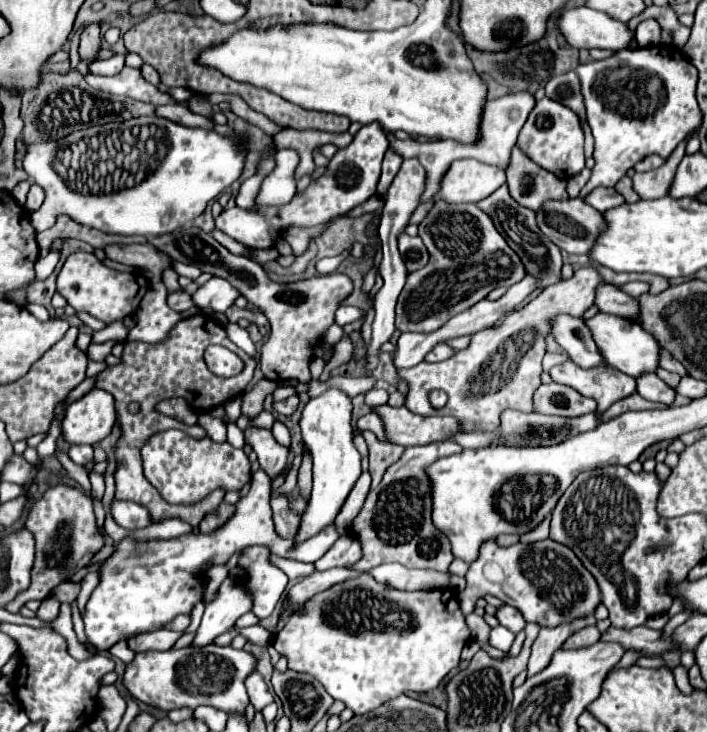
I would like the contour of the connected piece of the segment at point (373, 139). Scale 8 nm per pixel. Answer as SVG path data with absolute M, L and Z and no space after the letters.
M362 126L360 132L354 136L352 144L340 148L334 158L328 162L324 174L318 180L312 180L304 192L296 192L288 204L282 206L260 206L254 204L252 210L244 208L230 208L224 210L216 218L216 228L230 234L234 240L242 242L248 248L272 248L276 240L288 226L310 228L322 222L332 220L334 216L346 214L354 206L366 202L370 196L376 194L376 184L380 178L380 164L384 152L388 150L388 140L384 136L382 126Z

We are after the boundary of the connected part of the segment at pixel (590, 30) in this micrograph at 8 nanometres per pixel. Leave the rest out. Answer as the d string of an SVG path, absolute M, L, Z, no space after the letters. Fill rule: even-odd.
M588 6L568 8L558 16L558 30L564 40L574 48L628 48L634 32L626 24L614 22L608 14L592 10Z

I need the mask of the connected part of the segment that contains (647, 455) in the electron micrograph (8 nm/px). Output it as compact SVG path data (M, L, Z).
M665 440L662 442L656 443L656 445L652 445L649 448L647 448L639 457L638 460L640 460L641 463L644 461L654 458L655 455L662 449L666 449L670 444L672 443L672 440Z

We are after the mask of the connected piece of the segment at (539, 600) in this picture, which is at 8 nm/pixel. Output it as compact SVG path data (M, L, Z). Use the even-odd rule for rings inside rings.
M550 538L534 544L516 542L512 546L498 546L496 540L482 542L478 558L468 566L464 590L458 596L464 614L474 610L474 602L480 596L490 594L518 608L526 622L538 622L540 626L558 626L560 622L570 622L582 614L594 612L594 608L602 602L594 576L582 566L568 546Z

